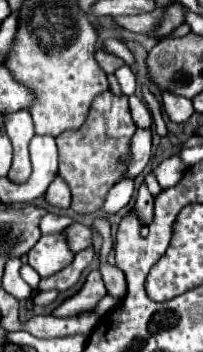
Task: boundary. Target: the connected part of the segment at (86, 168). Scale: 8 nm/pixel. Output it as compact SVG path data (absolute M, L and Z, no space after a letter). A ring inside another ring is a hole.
M104 90L92 102L86 124L80 130L68 130L56 138L60 152L58 174L72 190L72 210L76 214L90 214L100 210L108 190L124 178L124 170L130 158L130 138L134 132L136 126L130 116L128 96L116 96L110 90Z

